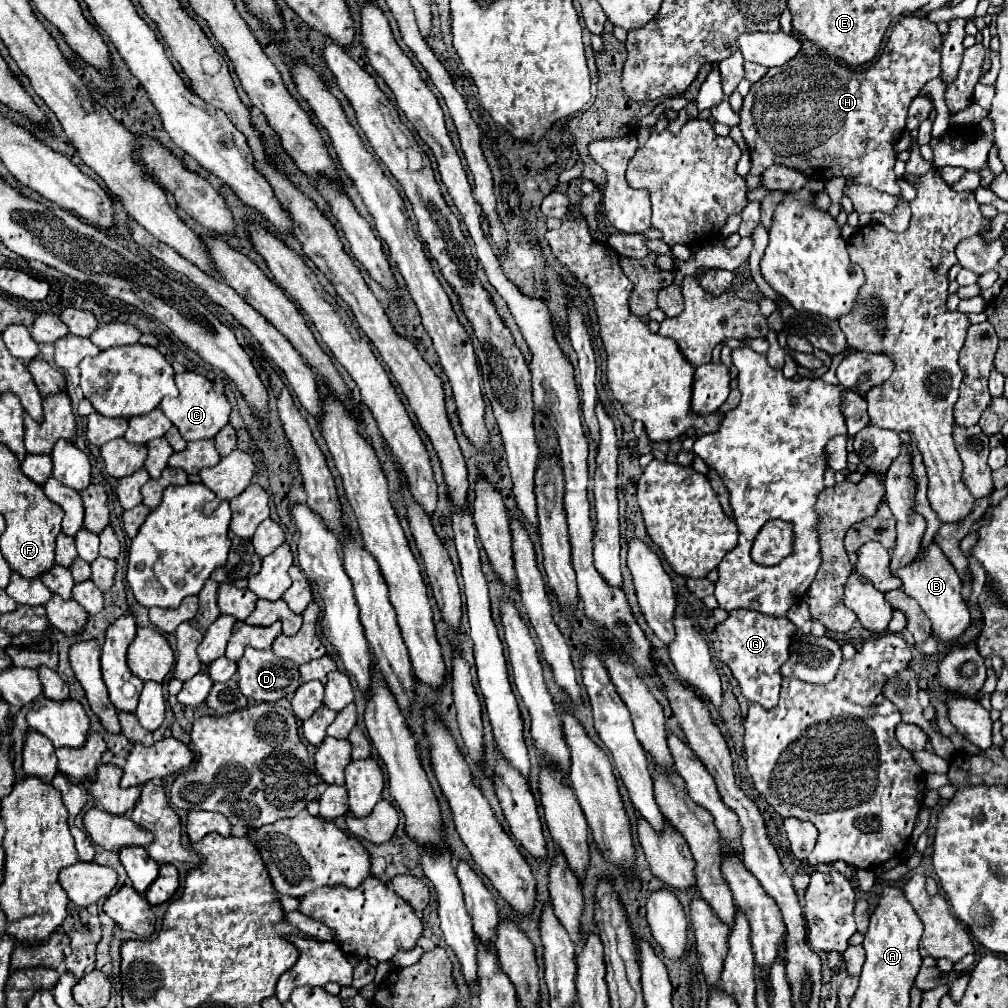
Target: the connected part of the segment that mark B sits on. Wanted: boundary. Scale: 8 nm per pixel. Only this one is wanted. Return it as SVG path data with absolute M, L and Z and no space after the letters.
M932 542L922 552L918 552L918 556L914 558L914 564L898 568L896 576L904 582L902 590L908 596L912 596L920 604L924 614L930 618L932 632L940 640L952 642L954 638L958 638L966 630L966 626L970 626L970 612L968 612L968 608L960 596L962 580L936 542Z

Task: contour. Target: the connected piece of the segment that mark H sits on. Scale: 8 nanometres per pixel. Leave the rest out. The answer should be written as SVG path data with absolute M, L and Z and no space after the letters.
M902 16L890 32L882 56L868 68L852 68L826 54L798 54L784 66L770 68L762 80L752 84L740 110L740 130L752 156L752 170L746 178L748 188L762 186L760 176L768 166L784 164L802 172L806 178L826 182L836 176L846 176L852 182L870 184L886 194L902 194L898 176L894 174L894 144L904 132L910 102L922 92L928 80L942 72L938 48L942 48L942 36L934 22L926 16Z

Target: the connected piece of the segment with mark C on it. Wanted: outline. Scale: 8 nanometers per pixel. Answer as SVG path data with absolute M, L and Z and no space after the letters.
M184 372L176 376L176 386L180 390L180 396L176 398L164 398L160 402L162 412L172 420L172 424L180 430L182 438L192 442L192 440L204 440L204 438L214 438L226 424L230 416L230 402L226 400L224 392L214 390L214 384L196 372Z

